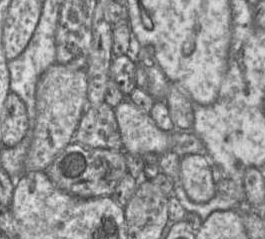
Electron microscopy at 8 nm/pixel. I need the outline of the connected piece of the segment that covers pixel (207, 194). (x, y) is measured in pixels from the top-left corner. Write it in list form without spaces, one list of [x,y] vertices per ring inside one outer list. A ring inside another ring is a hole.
[[[205,152],[189,154],[180,160],[181,185],[195,203],[205,203],[216,195],[212,162]]]

